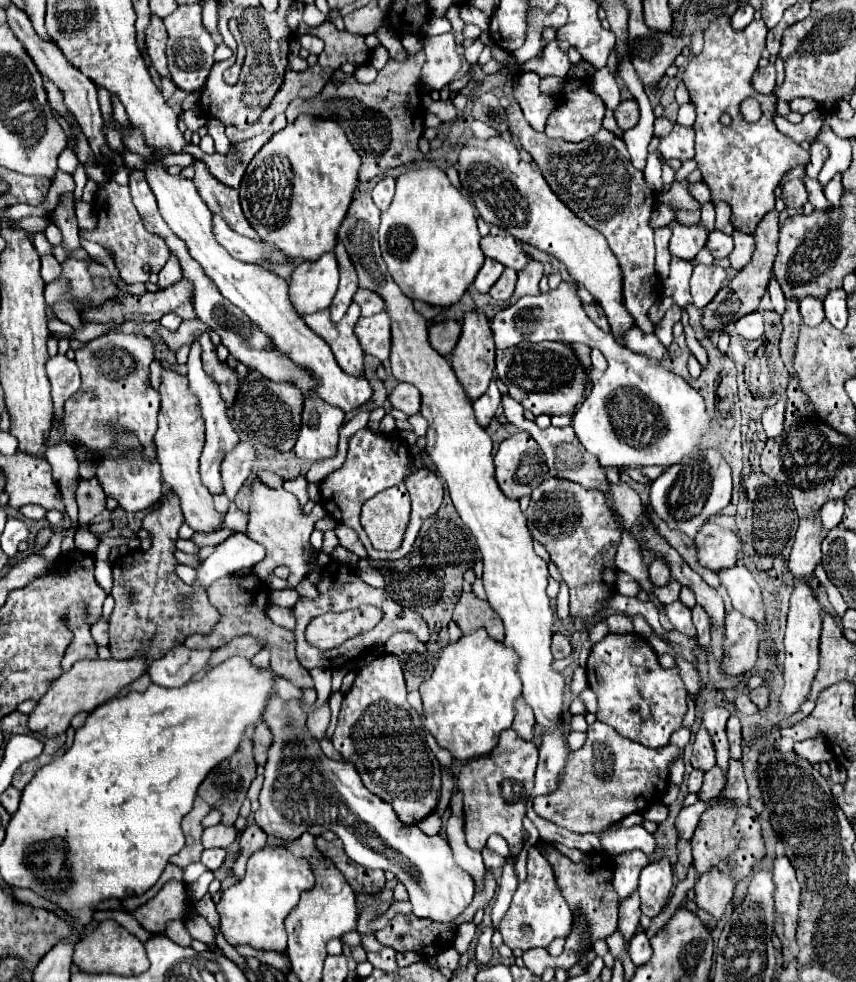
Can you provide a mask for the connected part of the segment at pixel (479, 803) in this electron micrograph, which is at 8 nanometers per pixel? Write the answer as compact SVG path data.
M514 730L500 734L498 746L480 758L468 760L458 776L458 788L464 792L466 844L472 850L482 850L490 834L500 834L510 850L522 850L522 818L526 816L526 802L534 788L534 770L538 764L538 748L534 742L522 740Z

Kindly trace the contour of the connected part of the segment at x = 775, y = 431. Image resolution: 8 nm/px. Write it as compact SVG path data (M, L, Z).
M778 400L774 406L764 410L762 426L768 438L776 438L784 430L784 408L786 408L786 402Z

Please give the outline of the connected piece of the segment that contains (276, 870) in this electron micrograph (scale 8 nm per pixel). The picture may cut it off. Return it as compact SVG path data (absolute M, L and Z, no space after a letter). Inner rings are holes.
M266 846L252 854L246 876L224 890L218 902L220 930L228 944L248 944L256 950L286 950L284 918L300 900L300 894L314 886L314 874L308 860L294 858L280 846Z

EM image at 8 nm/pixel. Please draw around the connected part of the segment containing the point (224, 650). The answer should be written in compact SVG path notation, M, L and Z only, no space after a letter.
M238 636L238 638L234 638L232 642L216 648L216 650L212 652L210 660L208 660L208 666L212 668L212 666L216 666L216 664L220 664L220 662L232 658L232 656L244 656L244 658L250 660L250 658L252 658L254 654L258 654L258 652L260 652L260 644L256 642L254 636Z

